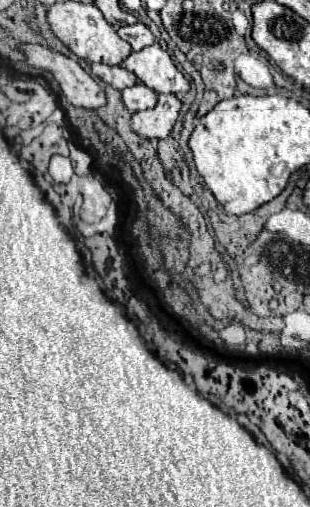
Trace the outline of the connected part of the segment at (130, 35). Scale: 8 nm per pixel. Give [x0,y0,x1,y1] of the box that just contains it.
[118,23,154,51]

